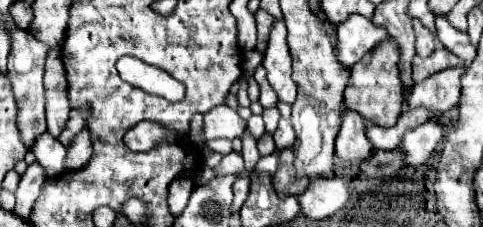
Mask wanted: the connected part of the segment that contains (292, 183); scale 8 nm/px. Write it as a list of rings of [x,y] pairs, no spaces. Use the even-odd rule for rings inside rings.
[[[282,150],[280,154],[280,166],[274,174],[274,190],[280,192],[282,196],[288,194],[302,194],[310,182],[310,178],[298,178],[294,164],[292,164],[294,152],[292,150]]]

